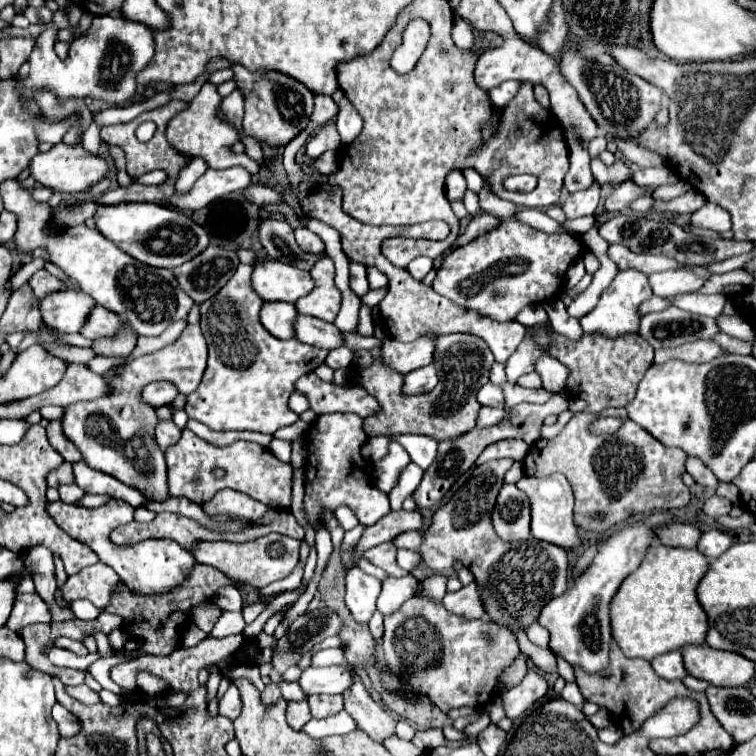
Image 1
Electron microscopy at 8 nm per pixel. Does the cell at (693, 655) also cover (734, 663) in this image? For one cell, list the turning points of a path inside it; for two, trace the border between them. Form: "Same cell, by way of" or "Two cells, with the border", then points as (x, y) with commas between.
Same cell, by way of (715, 673)

